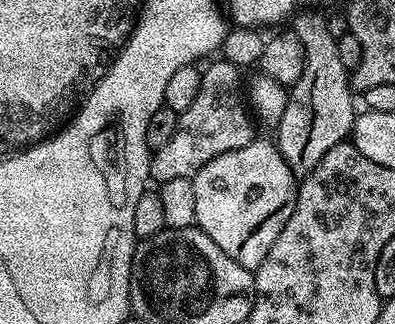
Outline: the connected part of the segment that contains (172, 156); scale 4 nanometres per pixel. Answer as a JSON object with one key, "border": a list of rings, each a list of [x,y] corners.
{"border":[[[215,60],[206,75],[202,75],[198,97],[194,99],[194,104],[190,104],[190,108],[179,114],[178,128],[170,144],[151,155],[148,172],[153,183],[193,179],[202,167],[214,160],[214,156],[222,156],[222,152],[234,152],[234,148],[246,148],[246,144],[254,141],[254,118],[246,105],[246,86],[243,81],[240,83],[240,74],[241,67]]]}

